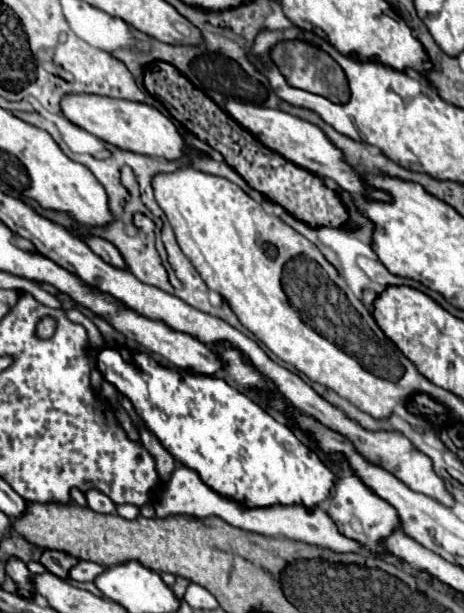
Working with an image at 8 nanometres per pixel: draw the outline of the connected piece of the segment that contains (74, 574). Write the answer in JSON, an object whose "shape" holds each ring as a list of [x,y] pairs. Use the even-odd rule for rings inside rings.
{"shape":[[[78,560],[76,566],[70,568],[68,578],[76,580],[76,582],[92,582],[96,578],[96,574],[104,572],[104,566],[96,564],[96,562],[88,562],[88,560]]]}

